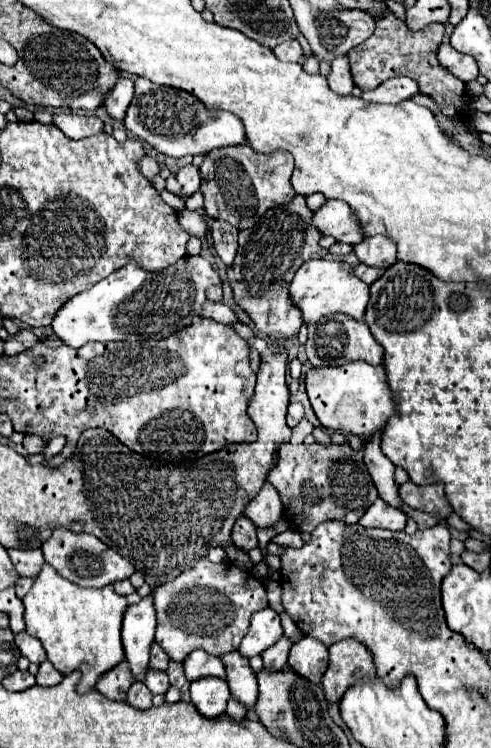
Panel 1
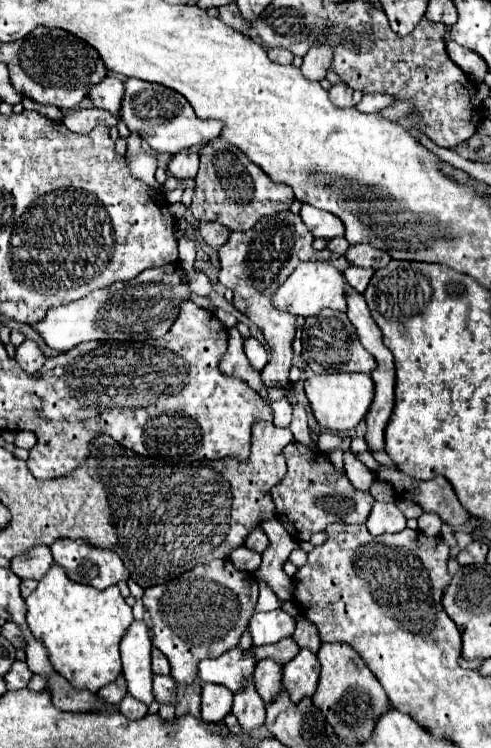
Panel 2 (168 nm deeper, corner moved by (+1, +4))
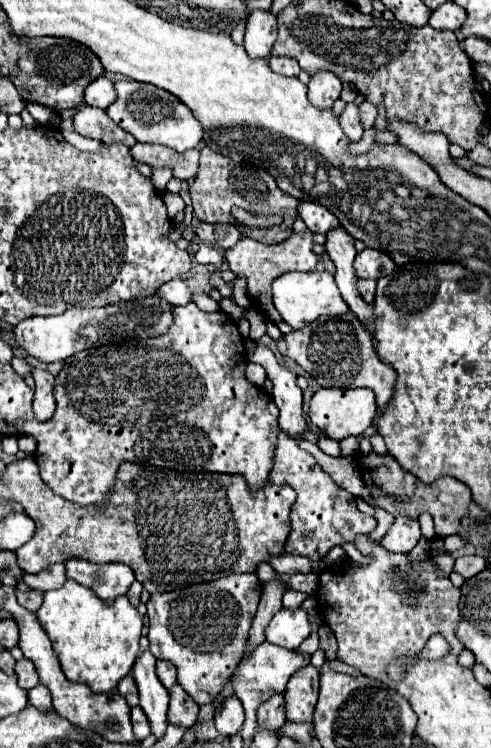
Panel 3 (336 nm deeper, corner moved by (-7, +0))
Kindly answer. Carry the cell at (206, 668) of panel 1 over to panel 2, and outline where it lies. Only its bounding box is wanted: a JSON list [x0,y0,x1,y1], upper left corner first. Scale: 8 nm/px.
[198,646,258,692]

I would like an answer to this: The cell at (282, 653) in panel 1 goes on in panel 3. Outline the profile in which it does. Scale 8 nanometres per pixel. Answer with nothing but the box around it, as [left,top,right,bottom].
[258,694,286,732]

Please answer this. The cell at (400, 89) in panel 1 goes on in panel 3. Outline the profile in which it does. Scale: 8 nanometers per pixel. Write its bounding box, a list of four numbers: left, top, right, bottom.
[360,102,378,128]

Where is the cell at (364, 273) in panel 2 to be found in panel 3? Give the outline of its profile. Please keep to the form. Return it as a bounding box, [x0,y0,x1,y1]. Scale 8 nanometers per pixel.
[358,278,376,304]

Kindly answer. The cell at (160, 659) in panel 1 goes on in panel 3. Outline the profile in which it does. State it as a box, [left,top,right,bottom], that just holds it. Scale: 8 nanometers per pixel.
[156,660,176,688]

